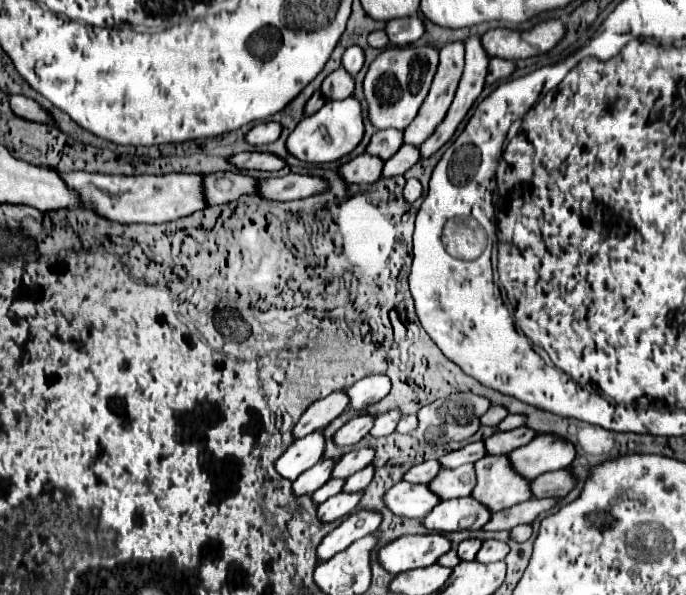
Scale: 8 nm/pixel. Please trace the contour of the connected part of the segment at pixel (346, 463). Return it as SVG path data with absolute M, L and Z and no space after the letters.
M355 448L347 452L335 466L333 478L349 478L351 474L359 472L361 468L369 466L375 458L375 448Z

